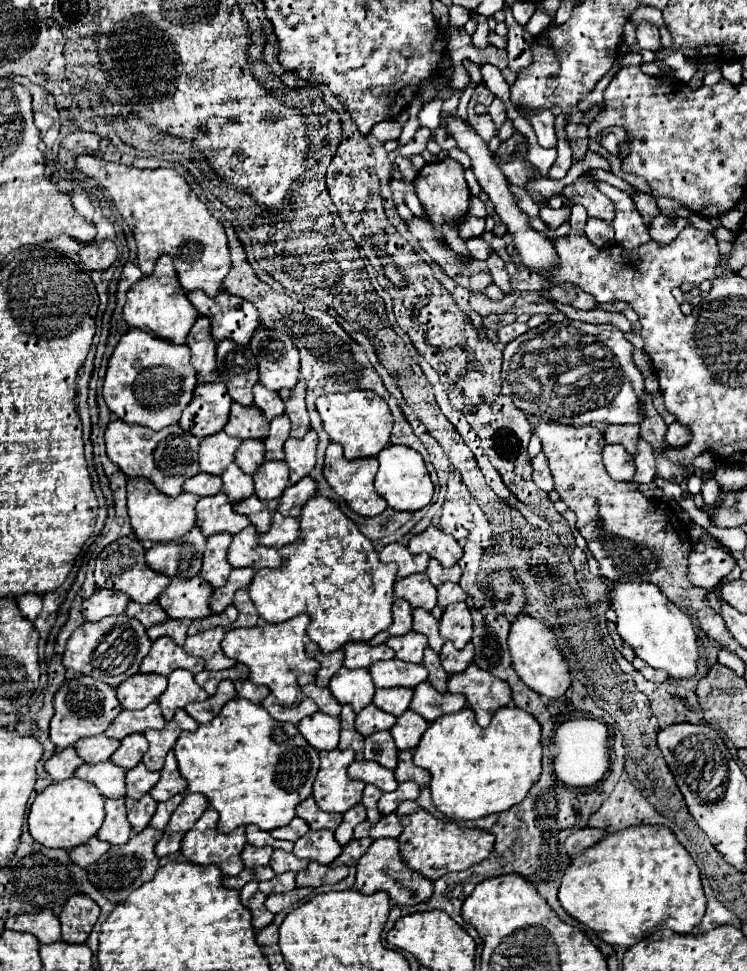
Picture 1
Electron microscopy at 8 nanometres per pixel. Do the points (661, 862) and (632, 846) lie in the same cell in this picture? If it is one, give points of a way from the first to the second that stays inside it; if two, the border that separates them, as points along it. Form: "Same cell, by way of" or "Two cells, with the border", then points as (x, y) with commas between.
Same cell, by way of (659, 859), (652, 856)

